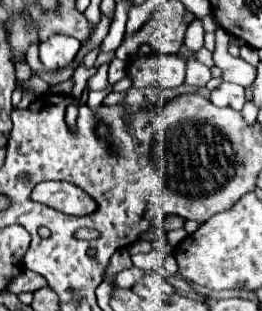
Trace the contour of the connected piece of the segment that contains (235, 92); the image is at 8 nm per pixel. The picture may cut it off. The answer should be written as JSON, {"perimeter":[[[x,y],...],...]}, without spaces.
{"perimeter":[[[221,83],[217,89],[211,91],[211,103],[217,107],[231,107],[241,111],[245,105],[245,89],[235,83]]]}

